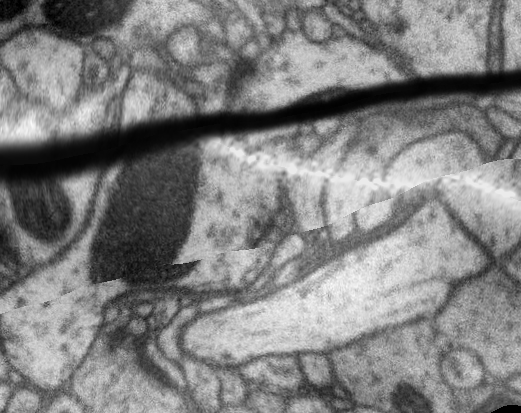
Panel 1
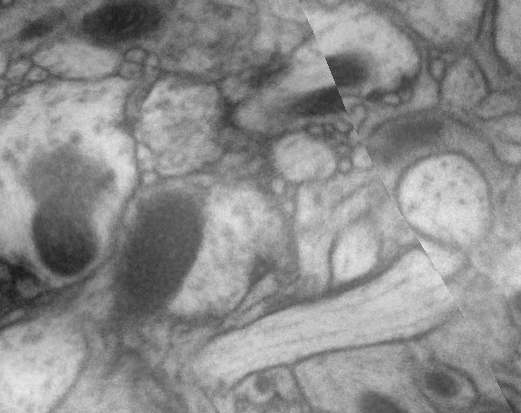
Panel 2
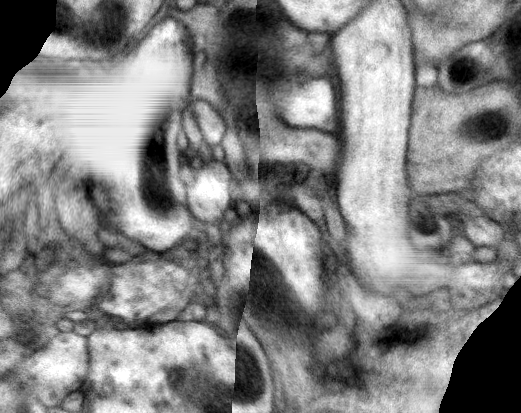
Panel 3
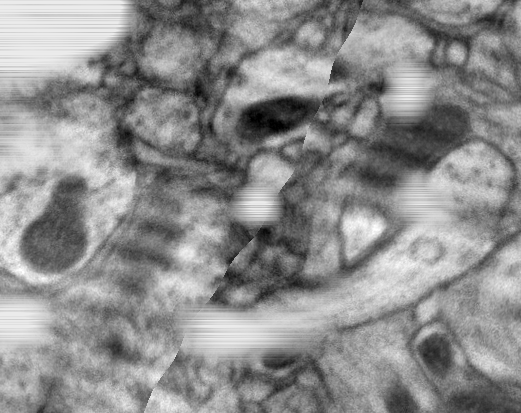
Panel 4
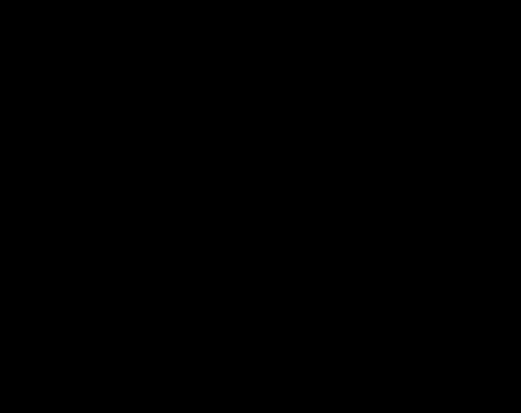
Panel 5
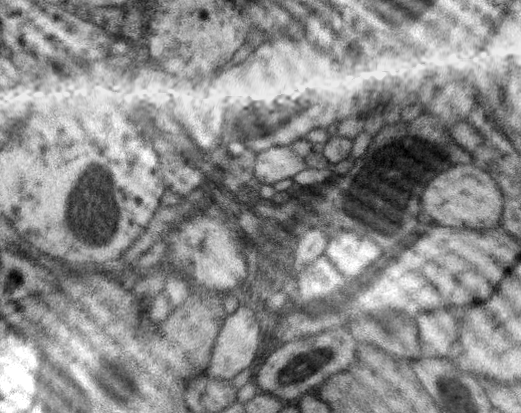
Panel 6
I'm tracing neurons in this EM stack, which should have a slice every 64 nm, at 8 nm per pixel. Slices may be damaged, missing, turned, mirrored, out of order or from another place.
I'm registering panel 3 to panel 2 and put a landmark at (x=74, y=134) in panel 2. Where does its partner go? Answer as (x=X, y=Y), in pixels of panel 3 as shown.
(x=155, y=368)

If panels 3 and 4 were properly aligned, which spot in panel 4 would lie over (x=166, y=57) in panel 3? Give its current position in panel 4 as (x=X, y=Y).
(x=398, y=51)

